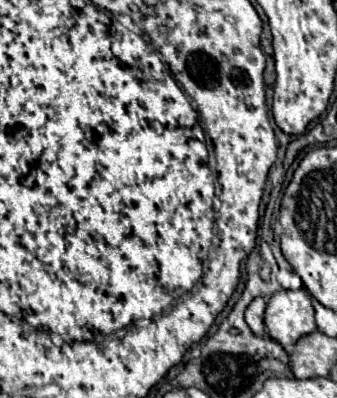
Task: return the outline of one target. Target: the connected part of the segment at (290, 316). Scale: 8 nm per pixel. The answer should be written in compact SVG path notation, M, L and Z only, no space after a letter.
M280 290L268 298L264 324L272 340L284 348L294 346L302 336L316 330L314 308L306 290Z

